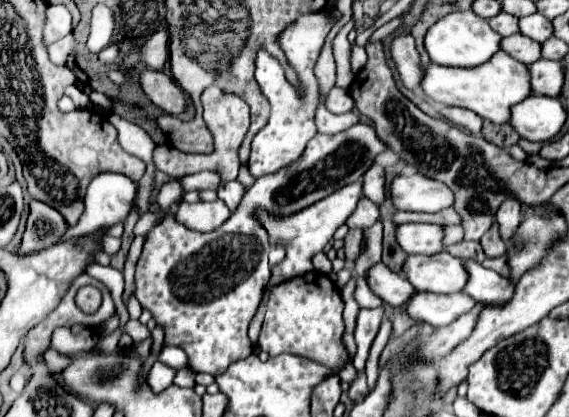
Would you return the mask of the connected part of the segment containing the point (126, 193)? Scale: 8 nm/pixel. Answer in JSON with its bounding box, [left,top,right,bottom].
[60,173,136,241]

